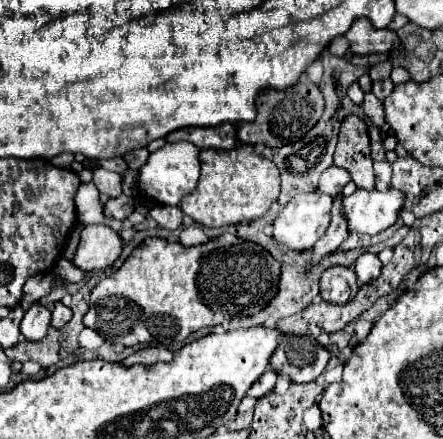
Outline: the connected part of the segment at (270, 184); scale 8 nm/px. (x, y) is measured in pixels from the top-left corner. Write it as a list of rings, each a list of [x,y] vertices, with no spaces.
[[[238,144],[232,150],[202,150],[200,180],[192,194],[184,196],[180,208],[206,228],[252,222],[262,218],[280,194],[280,172],[276,164],[254,152],[248,144]]]

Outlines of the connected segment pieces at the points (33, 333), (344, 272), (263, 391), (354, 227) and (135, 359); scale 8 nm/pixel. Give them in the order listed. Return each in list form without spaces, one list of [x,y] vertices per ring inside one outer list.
[[[34,302],[30,310],[24,314],[24,320],[20,322],[20,332],[28,340],[42,340],[42,336],[46,336],[48,330],[50,330],[50,310],[40,302]]]
[[[332,266],[320,278],[320,296],[330,304],[346,304],[358,292],[356,272],[348,266]]]
[[[266,370],[266,372],[252,384],[248,396],[252,396],[252,398],[262,398],[262,396],[266,396],[268,392],[274,390],[276,378],[278,378],[278,374],[276,374],[274,370]]]
[[[356,190],[344,200],[344,214],[350,232],[358,234],[380,234],[390,228],[400,210],[404,208],[404,192],[390,190]]]
[[[150,346],[150,348],[142,348],[142,350],[134,352],[122,364],[124,366],[132,366],[132,364],[156,364],[156,362],[168,362],[172,356],[174,354],[170,350],[166,350],[164,346]]]

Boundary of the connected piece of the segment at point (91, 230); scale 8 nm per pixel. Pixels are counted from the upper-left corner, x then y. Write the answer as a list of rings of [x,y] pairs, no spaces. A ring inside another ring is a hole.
[[[84,226],[80,232],[74,266],[84,272],[108,268],[122,256],[122,244],[122,236],[110,226]]]

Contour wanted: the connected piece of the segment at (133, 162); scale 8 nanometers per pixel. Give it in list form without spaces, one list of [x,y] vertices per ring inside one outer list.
[[[142,148],[142,150],[132,150],[132,152],[128,152],[126,156],[124,156],[124,160],[128,162],[128,166],[130,168],[134,168],[134,170],[140,170],[144,164],[146,164],[146,160],[148,160],[148,148]]]

